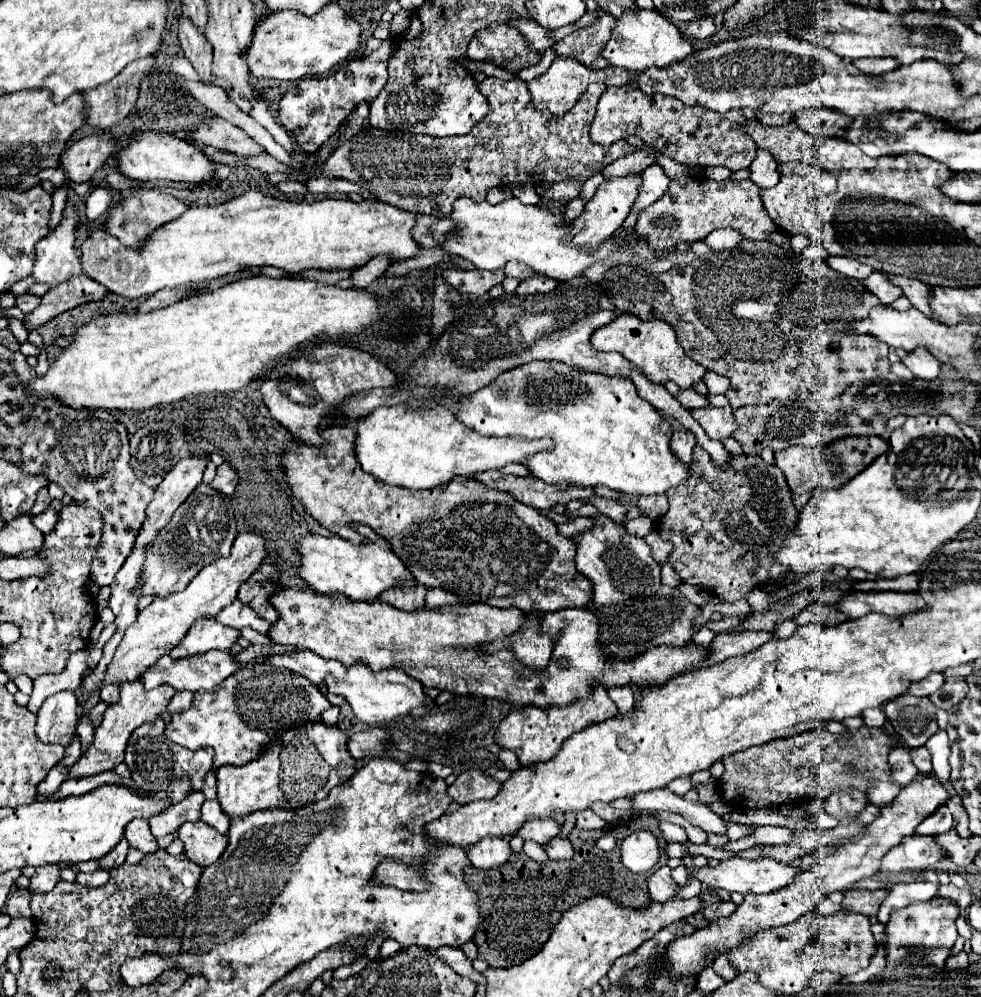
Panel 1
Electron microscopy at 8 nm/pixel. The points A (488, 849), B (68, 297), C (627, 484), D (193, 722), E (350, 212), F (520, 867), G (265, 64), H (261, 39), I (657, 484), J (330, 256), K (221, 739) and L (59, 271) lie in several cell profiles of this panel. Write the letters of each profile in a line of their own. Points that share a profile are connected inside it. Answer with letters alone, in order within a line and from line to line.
A
B
C I
D K
E J
F
G H
L

